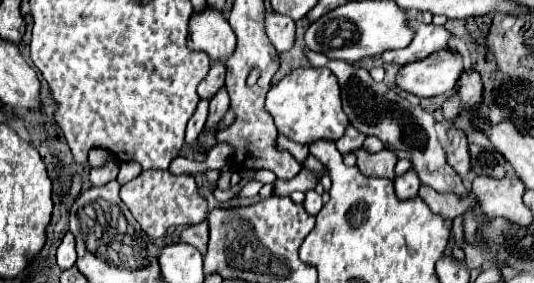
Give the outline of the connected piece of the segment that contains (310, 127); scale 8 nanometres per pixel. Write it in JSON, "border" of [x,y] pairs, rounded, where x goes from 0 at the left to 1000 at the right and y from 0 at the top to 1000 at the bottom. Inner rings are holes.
{"border":[[[614,240],[547,247],[502,318],[494,375],[498,396],[513,417],[513,445],[521,452],[521,466],[558,509],[584,509],[592,495],[633,495],[652,445],[652,417],[637,360],[633,290]]]}

